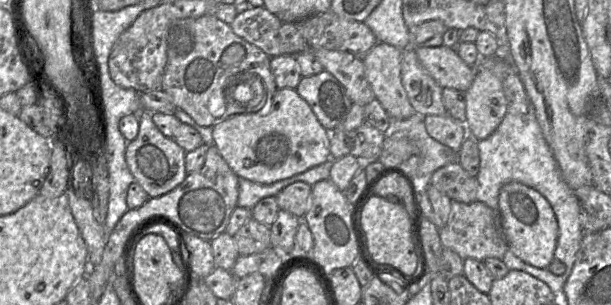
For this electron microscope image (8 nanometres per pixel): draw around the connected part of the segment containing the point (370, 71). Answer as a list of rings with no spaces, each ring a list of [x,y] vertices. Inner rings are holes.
[[[378,42],[361,57],[365,77],[375,98],[391,118],[403,120],[416,113],[401,81],[402,50]]]

